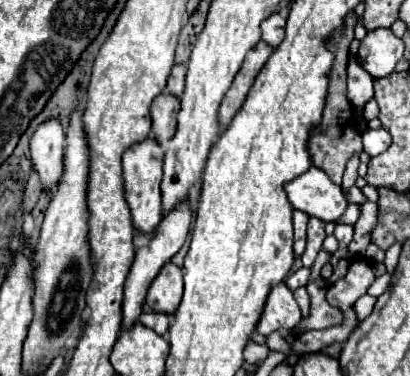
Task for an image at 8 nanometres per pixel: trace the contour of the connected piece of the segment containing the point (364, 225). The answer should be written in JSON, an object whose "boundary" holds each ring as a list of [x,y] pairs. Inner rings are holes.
{"boundary":[[[366,201],[366,203],[360,205],[360,217],[358,217],[356,225],[354,225],[354,239],[352,239],[350,247],[348,247],[350,255],[356,257],[356,259],[364,257],[364,251],[366,251],[366,247],[370,243],[370,231],[376,225],[376,211],[378,211],[378,207],[372,201]]]}

